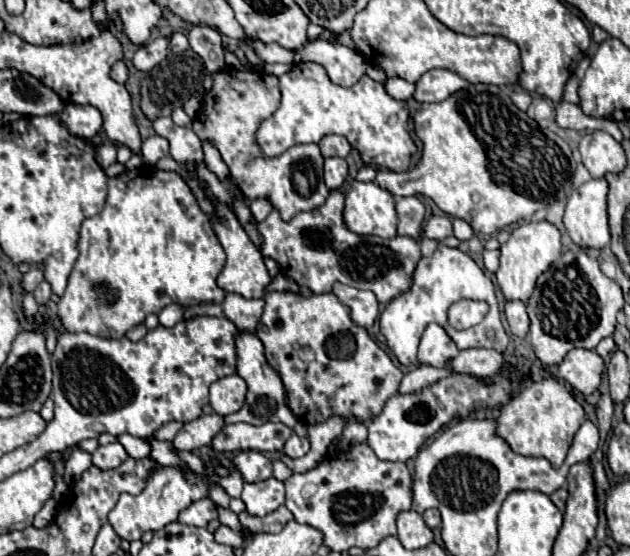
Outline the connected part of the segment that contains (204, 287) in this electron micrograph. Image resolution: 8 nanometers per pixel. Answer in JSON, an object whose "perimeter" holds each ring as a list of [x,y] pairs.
{"perimeter":[[[141,166],[109,178],[107,188],[109,196],[105,208],[97,216],[81,222],[79,258],[71,270],[67,288],[57,302],[57,316],[67,332],[123,338],[127,330],[143,324],[147,314],[159,314],[169,304],[187,308],[223,302],[225,292],[217,286],[217,276],[225,266],[223,248],[211,230],[207,214],[179,174],[155,166]]]}

